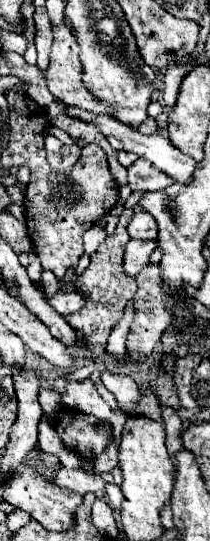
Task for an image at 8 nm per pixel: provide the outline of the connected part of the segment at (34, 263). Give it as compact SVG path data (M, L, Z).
M31 251L29 253L29 259L31 259L31 265L27 267L27 271L29 271L29 279L31 279L31 283L33 285L37 285L37 287L41 287L43 283L41 283L41 263L39 263L39 259L37 259L37 255Z

